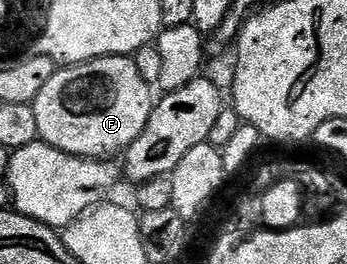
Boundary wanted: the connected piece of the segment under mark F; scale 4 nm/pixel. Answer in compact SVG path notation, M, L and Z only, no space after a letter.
M118 54L108 58L94 58L91 62L80 62L78 66L63 66L56 69L53 80L37 92L37 100L31 103L33 116L37 116L37 132L46 146L57 148L78 158L111 160L122 155L145 132L145 124L151 119L153 87L141 80L134 57Z

